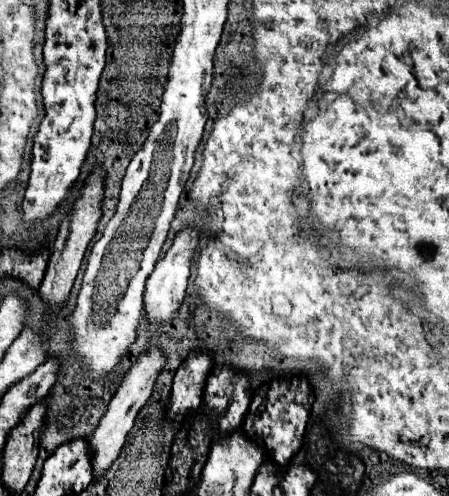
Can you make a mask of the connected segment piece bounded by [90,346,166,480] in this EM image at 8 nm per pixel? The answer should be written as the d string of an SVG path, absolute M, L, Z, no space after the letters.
M152 346L146 352L142 352L140 356L136 356L136 362L130 366L130 370L124 374L124 378L120 380L120 386L112 398L112 402L108 404L108 410L104 414L104 418L100 420L98 428L94 430L94 434L90 436L90 448L92 448L92 466L94 466L94 480L100 478L112 464L112 460L116 460L116 456L120 454L120 448L124 446L124 440L130 432L130 428L134 426L134 418L138 414L138 410L148 402L152 388L156 384L158 374L164 368L166 356L162 352L162 348Z

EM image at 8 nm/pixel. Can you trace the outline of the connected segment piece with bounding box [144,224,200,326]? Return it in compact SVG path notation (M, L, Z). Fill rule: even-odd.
M188 224L182 226L180 232L174 236L172 246L168 248L166 256L162 260L158 260L152 276L146 280L146 292L144 292L144 304L146 304L146 320L148 324L156 326L156 324L168 324L174 316L174 312L180 308L184 294L186 294L186 286L188 286L188 276L190 276L190 266L192 266L192 254L198 246L200 240L200 228Z

